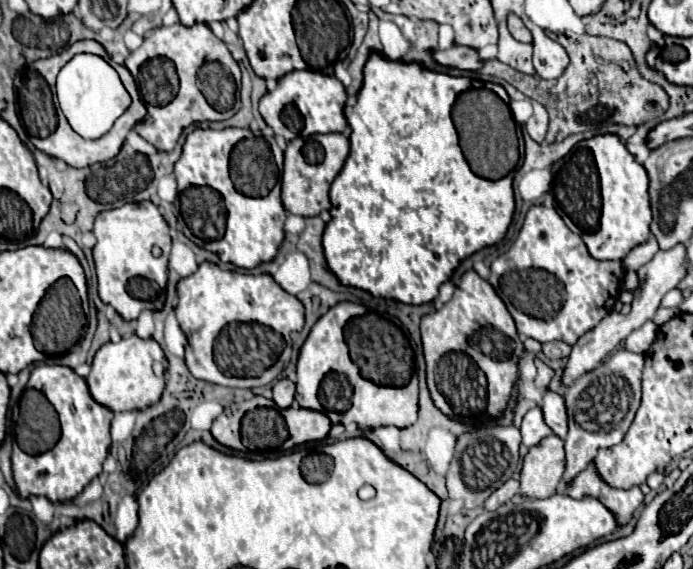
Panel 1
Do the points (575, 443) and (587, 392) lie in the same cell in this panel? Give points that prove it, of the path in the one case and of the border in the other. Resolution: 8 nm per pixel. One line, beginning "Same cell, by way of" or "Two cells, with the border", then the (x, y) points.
Same cell, by way of (571, 420)

